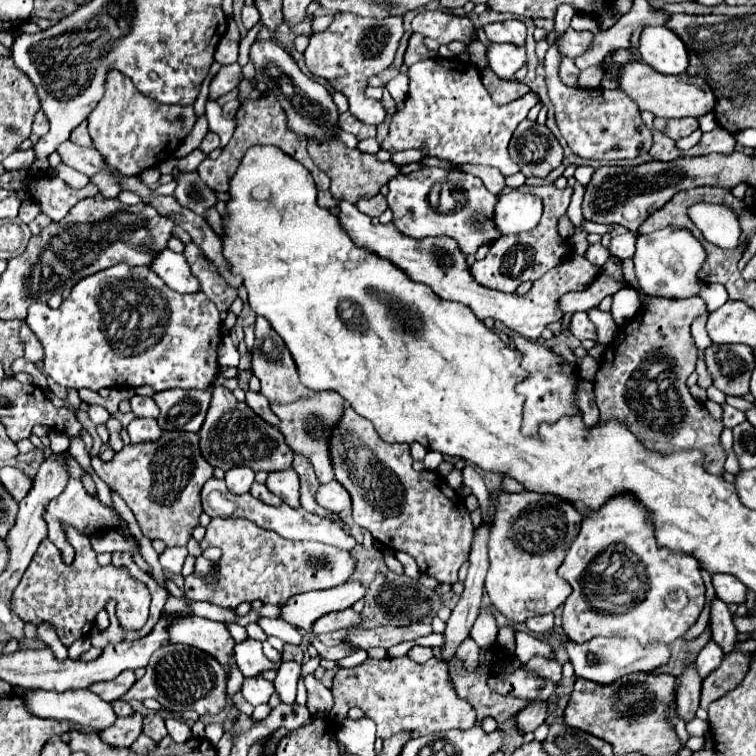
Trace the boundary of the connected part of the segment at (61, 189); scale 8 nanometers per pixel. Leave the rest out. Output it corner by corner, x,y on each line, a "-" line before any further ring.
48,175
30,177
28,191
32,199
40,205
40,211
46,213
52,221
60,221
80,199
88,199
98,193
94,183
88,183
84,189
72,189
60,177

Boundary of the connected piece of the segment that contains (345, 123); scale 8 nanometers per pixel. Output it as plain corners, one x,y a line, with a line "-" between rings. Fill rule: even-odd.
346,111
346,113
342,113
340,115
340,119
338,119
338,123
340,123
340,127
346,131
346,133
352,133
352,135
364,135
364,133
370,133
370,129
364,125
364,123
360,123
350,111

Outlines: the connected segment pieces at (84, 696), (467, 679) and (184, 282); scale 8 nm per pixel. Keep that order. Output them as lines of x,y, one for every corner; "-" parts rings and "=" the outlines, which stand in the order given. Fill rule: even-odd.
36,689
26,693
24,701
28,703
28,709
38,717
72,721
82,727
92,727
96,731
104,731
118,719
112,705
102,701
88,689
64,693
=
452,659
450,663
450,677
454,681
456,693
466,699
478,713
478,725
484,717
494,717
498,723
510,719
516,711
524,709
528,703
514,697
502,697
486,685
490,673
482,671
480,675
470,675
464,671
460,659
=
162,249
154,255
150,269
156,271
156,275
174,291
178,293
192,293
200,291
200,285
190,273
190,267
182,253
174,253
170,249

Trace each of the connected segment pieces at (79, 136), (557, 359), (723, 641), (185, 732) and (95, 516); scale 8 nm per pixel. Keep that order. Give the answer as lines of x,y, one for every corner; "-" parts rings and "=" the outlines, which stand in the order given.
86,121
80,123
80,127
76,127
76,131
72,131
70,141
74,141
74,143
80,145
80,147
94,147
92,137
88,135
88,129
86,129
=
516,337
516,351
522,355
520,367
528,371
528,377
522,379
516,385
516,391
526,397
524,401
524,423
522,423
522,433
526,437
538,437
540,423
556,423
560,417
566,415
580,415
578,407
578,395
576,395
576,381
580,379
580,367
568,363
564,357
552,351
548,343
542,341
530,341
526,337
=
714,597
710,603
710,629
712,629
712,639
724,649
724,653
734,651
738,631
734,627
728,605
718,597
=
174,717
166,719
166,729
168,729
168,735
170,735
176,743
184,743
184,741
188,741
188,739
192,737
190,727
188,727
184,721
174,719
=
74,478
68,479
64,491
57,499
52,499
52,503
48,503
44,519
46,519
46,523
48,523
48,539
62,551
64,563
70,563
70,561
72,561
72,555
74,555
74,549
72,549
72,545
70,545
68,539
66,539
64,527
72,525
74,529
78,529
78,531
80,531
82,535
86,535
86,537
102,535
102,533
106,533
106,529
118,529
118,527
120,527
120,515
118,515
112,507
106,507
104,503
100,503
98,495
90,495
90,493
84,489
82,481

